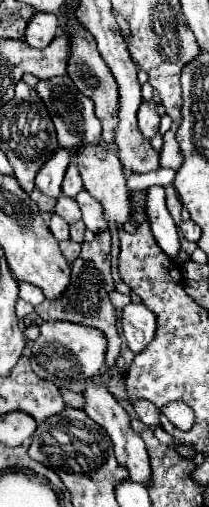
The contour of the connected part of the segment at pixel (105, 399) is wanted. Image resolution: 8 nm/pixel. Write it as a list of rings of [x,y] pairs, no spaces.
[[[99,381],[87,383],[81,395],[85,399],[83,411],[109,433],[109,437],[113,441],[113,447],[115,447],[115,455],[117,455],[119,463],[123,463],[123,467],[127,467],[129,479],[137,481],[137,483],[143,483],[147,487],[147,483],[149,483],[149,455],[147,455],[143,439],[137,433],[133,433],[133,429],[129,427],[129,415],[125,413],[125,409],[117,403],[117,399]]]

